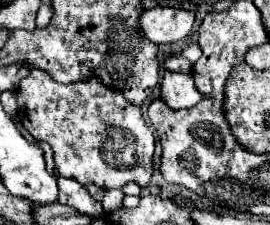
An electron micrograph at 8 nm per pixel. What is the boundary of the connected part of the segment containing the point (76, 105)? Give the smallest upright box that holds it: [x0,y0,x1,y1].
[16,69,154,189]

